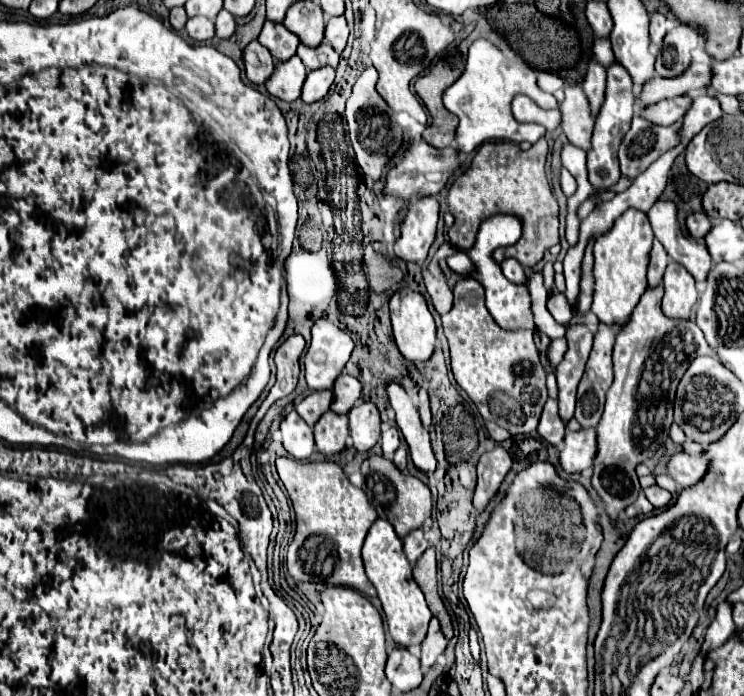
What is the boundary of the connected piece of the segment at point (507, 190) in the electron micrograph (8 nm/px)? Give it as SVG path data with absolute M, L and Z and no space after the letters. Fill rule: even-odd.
M546 139L534 143L528 151L522 151L514 143L484 143L472 159L472 165L450 187L448 209L454 215L454 225L448 229L450 243L456 249L472 249L478 233L478 225L484 215L512 213L522 217L522 237L510 245L494 251L494 261L514 257L524 269L534 267L546 249L558 243L558 203L552 195L552 187L544 173L548 145Z

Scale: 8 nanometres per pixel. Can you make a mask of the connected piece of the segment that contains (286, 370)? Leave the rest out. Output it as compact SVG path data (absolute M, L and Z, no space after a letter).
M290 335L276 349L276 357L274 357L274 361L276 361L276 383L270 389L264 403L260 405L258 413L266 413L274 401L290 395L294 391L294 387L298 383L298 373L300 373L298 359L300 359L304 347L306 347L306 341L302 335Z

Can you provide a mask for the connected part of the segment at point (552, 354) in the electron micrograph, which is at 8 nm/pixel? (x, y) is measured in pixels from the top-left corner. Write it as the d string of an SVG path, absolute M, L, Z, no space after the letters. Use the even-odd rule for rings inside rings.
M566 337L552 341L552 345L550 345L550 349L548 349L548 357L550 357L550 363L552 363L554 367L564 359L566 349L568 349L568 341L566 341Z

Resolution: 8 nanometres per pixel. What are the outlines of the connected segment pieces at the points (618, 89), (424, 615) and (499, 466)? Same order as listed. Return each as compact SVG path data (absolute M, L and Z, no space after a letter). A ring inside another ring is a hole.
M614 61L606 69L606 73L608 73L606 99L598 111L598 119L596 119L596 127L592 135L592 153L588 153L588 177L596 189L608 189L620 179L620 171L616 165L616 149L620 145L620 137L624 137L624 133L628 131L628 125L632 121L632 111L634 111L632 107L636 99L632 93L632 85L634 85L632 77L618 61Z
M378 519L370 527L366 541L364 541L364 547L362 547L362 559L364 559L366 575L372 581L372 585L376 587L378 597L382 601L392 639L402 647L420 645L426 637L432 613L424 601L420 587L416 585L416 581L412 577L412 567L410 567L410 563L402 551L402 539L394 533L394 529L388 521Z
M496 445L492 451L486 451L478 461L478 485L474 491L474 509L480 513L496 497L500 485L508 471L512 469L512 457L502 447Z

